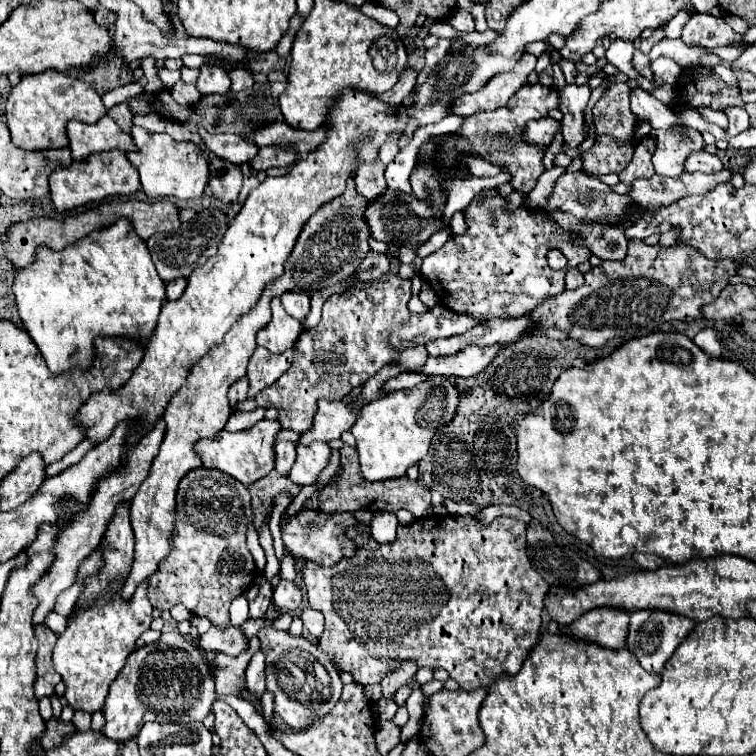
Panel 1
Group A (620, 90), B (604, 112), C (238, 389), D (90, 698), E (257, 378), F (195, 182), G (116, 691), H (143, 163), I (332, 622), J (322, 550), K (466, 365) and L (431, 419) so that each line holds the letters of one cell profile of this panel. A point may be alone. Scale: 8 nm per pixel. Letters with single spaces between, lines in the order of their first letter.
A B
C
D
E
F H
G
I
J
K
L

